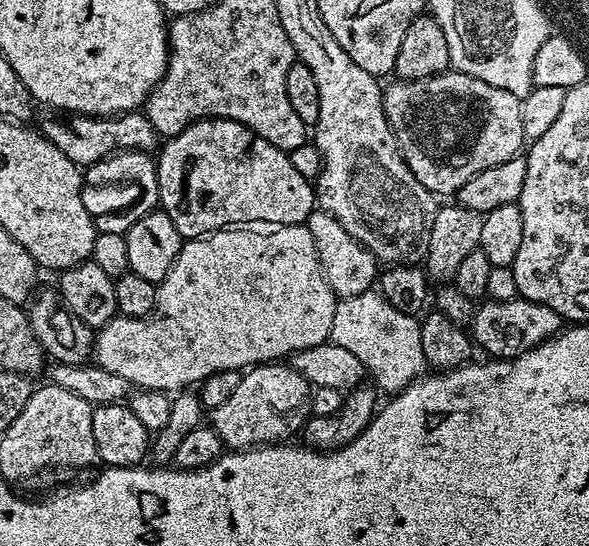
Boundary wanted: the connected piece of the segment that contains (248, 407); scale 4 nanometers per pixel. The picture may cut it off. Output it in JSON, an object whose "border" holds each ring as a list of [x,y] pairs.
{"border":[[[273,362],[270,364],[257,364],[245,371],[240,377],[234,394],[230,394],[229,400],[222,402],[222,406],[211,409],[210,427],[220,435],[220,441],[232,450],[255,448],[261,444],[279,444],[292,438],[304,427],[305,417],[292,416],[309,407],[310,385],[306,377],[298,370],[292,368],[288,362]]]}

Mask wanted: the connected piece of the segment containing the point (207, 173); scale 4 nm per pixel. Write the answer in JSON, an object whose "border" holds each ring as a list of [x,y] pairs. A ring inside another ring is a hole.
{"border":[[[195,120],[182,130],[182,134],[169,136],[163,141],[155,161],[159,207],[168,215],[170,222],[178,226],[178,234],[184,240],[194,240],[197,236],[233,226],[304,224],[317,207],[313,181],[298,174],[288,153],[233,120]]]}

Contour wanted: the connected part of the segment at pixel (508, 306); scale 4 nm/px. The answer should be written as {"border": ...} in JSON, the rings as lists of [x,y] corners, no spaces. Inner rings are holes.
{"border":[[[523,298],[510,302],[485,299],[472,313],[470,336],[478,345],[479,351],[481,348],[482,351],[488,352],[484,354],[489,357],[497,360],[513,360],[515,356],[521,356],[532,348],[537,348],[551,336],[557,336],[565,324],[558,310],[550,310],[550,306],[542,306],[542,302],[530,302]]]}

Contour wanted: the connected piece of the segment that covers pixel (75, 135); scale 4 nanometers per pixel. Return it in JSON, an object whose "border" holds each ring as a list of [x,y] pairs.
{"border":[[[44,106],[39,109],[38,120],[39,116],[40,135],[54,142],[54,146],[58,146],[58,150],[62,150],[62,154],[66,154],[66,158],[70,158],[70,162],[74,162],[81,169],[104,160],[117,150],[152,154],[158,148],[154,126],[150,126],[150,118],[140,110],[121,112],[118,116],[84,116],[81,112],[57,111],[54,114],[53,109]]]}

